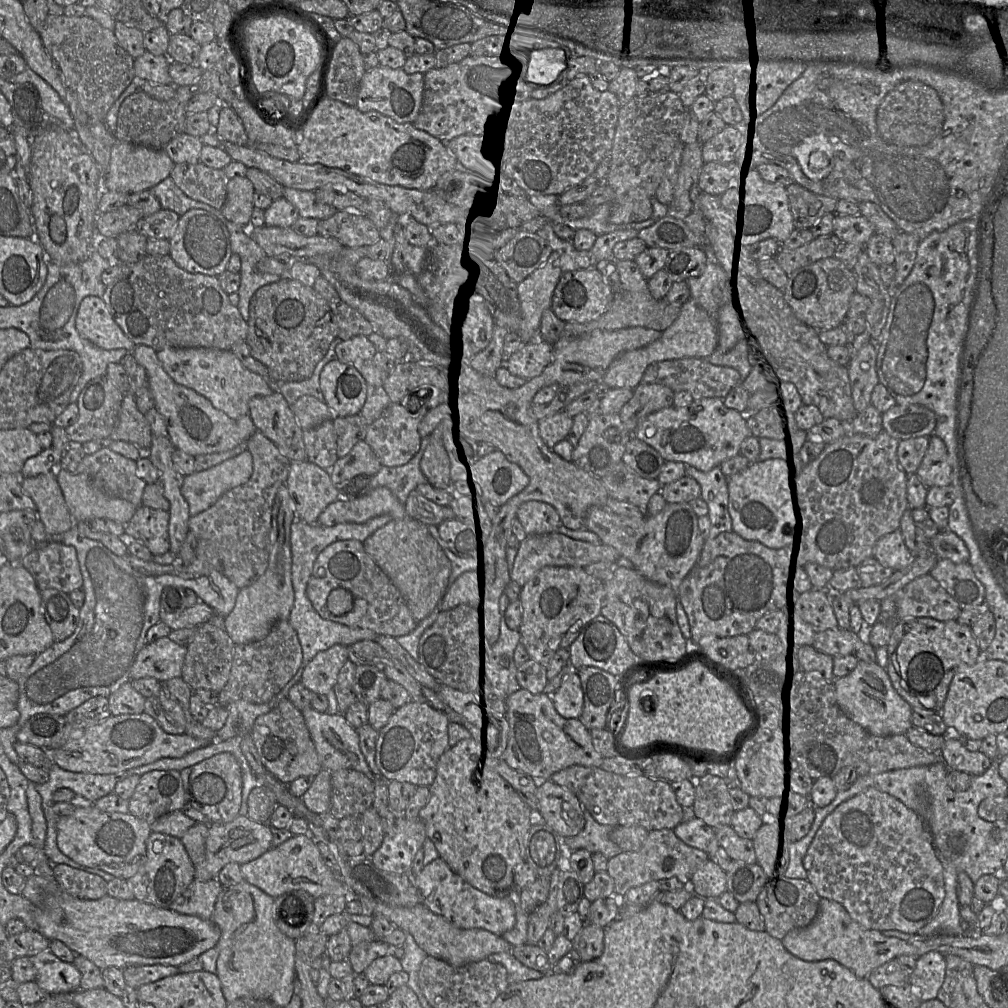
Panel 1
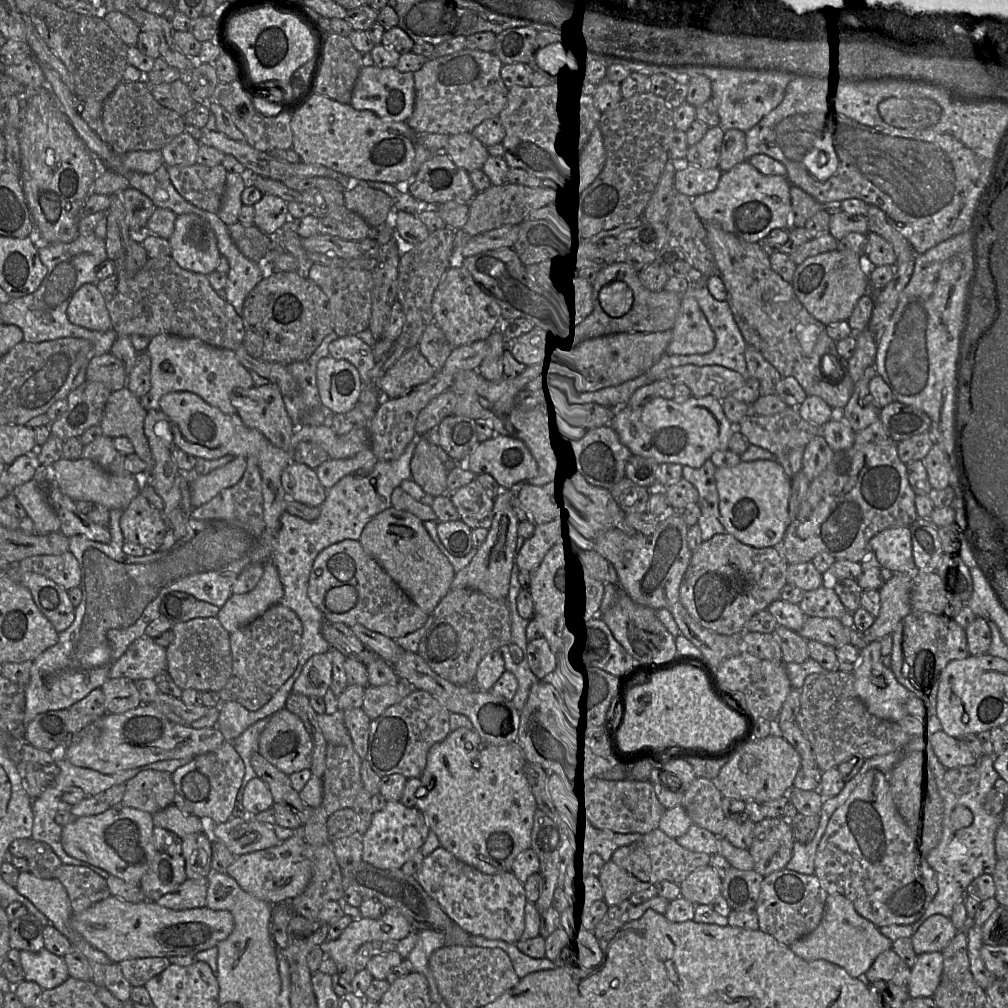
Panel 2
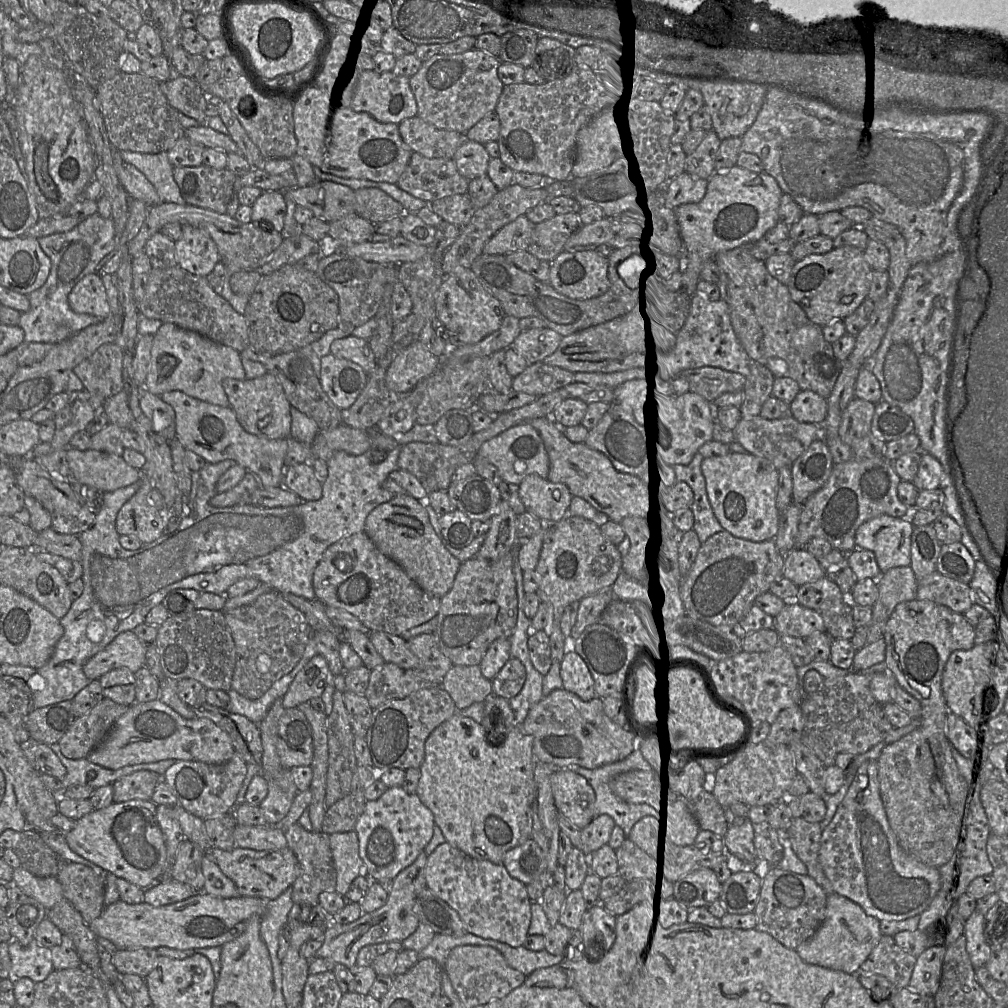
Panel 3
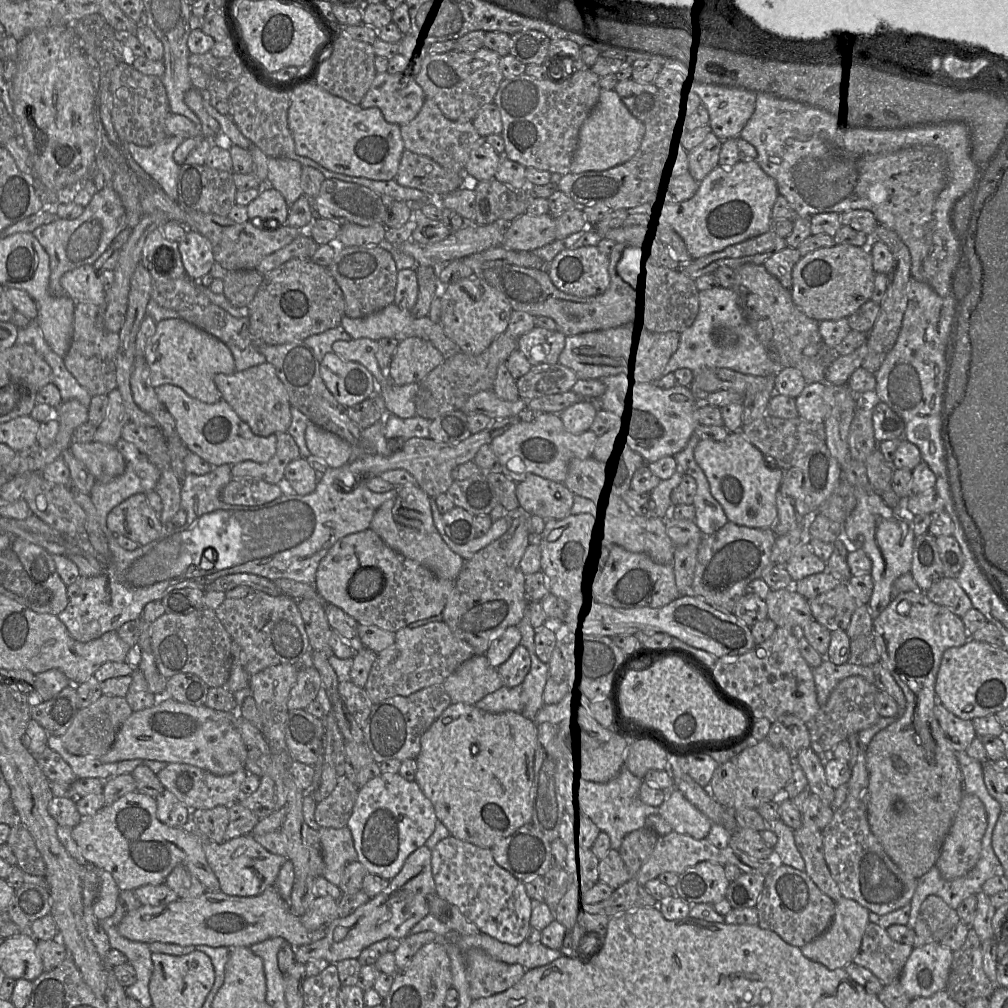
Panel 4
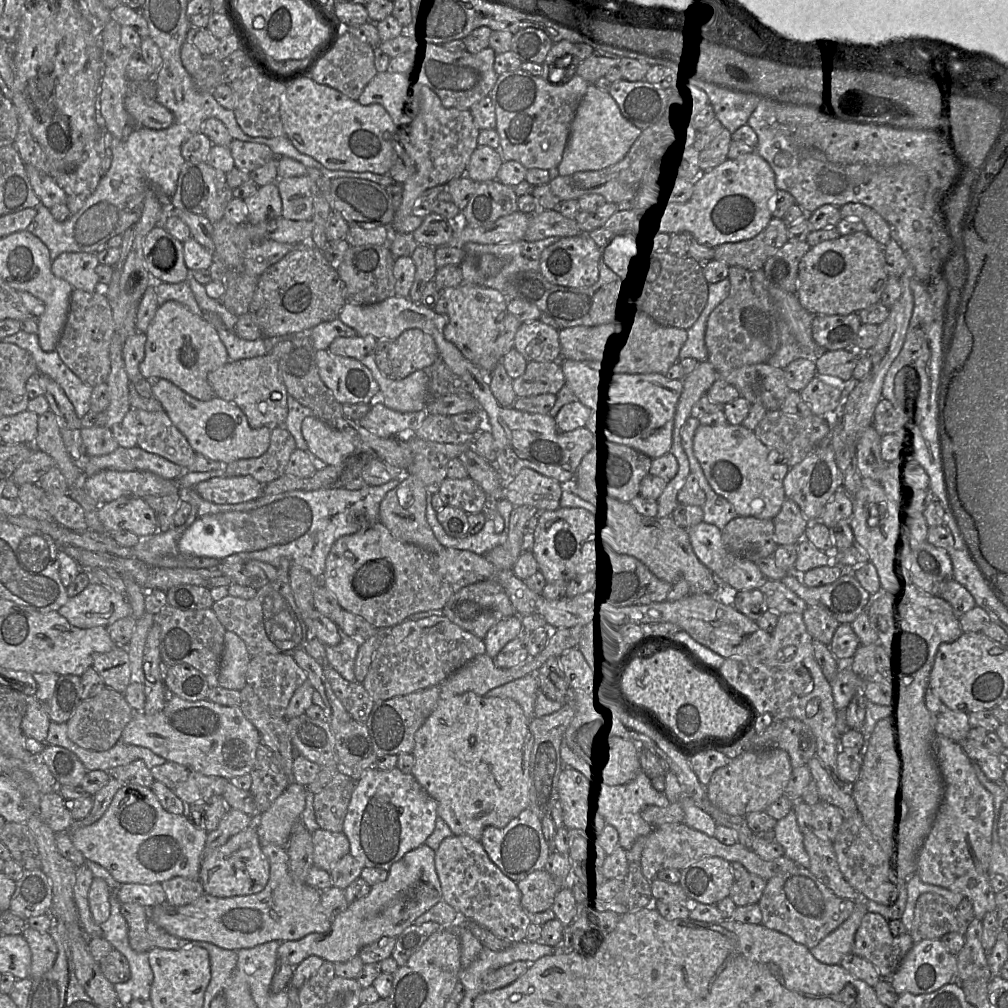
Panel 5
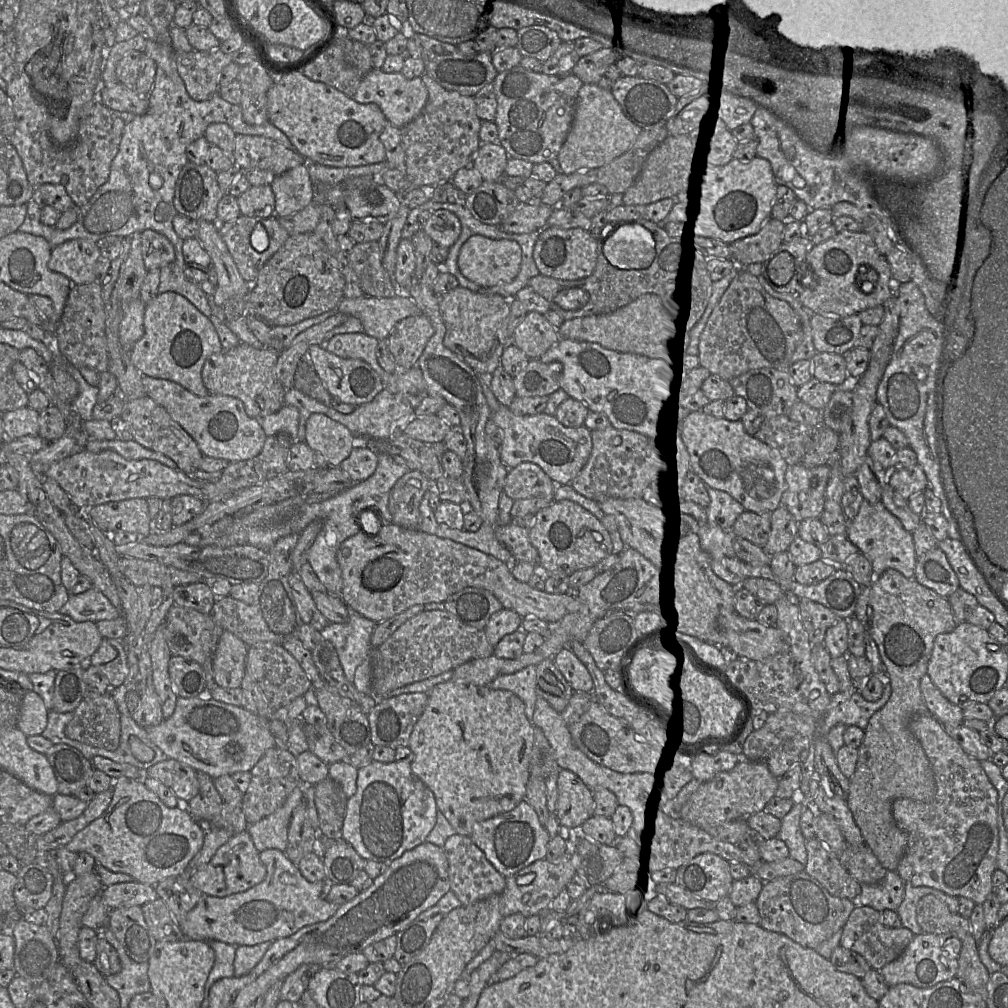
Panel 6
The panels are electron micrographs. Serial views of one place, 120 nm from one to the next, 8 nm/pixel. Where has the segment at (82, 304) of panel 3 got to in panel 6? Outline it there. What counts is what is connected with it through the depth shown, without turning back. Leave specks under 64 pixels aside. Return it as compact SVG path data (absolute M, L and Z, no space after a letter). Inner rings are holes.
M72 239L51 249L47 268L63 274L73 285L88 284L95 281L93 267L99 259L95 243Z

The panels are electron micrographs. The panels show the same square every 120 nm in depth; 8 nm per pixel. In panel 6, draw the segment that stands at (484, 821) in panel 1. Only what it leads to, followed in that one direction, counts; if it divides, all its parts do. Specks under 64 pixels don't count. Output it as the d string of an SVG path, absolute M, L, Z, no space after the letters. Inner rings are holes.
M449 680L428 693L427 706L409 738L408 747L414 754L410 766L433 792L437 809L456 833L470 837L476 823L509 812L525 799L534 741L535 726L526 716L525 703L516 694Z

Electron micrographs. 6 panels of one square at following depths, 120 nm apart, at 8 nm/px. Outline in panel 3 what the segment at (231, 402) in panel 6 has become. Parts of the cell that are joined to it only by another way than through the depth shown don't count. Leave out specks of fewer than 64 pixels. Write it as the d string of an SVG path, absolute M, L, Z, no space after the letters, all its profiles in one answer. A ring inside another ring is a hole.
M179 390L165 392L160 397L174 409L176 438L186 449L192 450L209 463L217 463L226 459L237 463L219 478L216 484L217 494L235 487L245 477L247 471L255 474L260 486L278 487L282 485L287 439L271 440L247 432L230 406L214 405Z

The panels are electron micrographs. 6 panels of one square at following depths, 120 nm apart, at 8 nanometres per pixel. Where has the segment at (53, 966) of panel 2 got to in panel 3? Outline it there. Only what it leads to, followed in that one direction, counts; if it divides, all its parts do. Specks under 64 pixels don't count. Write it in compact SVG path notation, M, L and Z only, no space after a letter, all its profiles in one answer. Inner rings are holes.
M11 941L9 943L11 978L29 978L35 983L44 981L54 971L50 949L36 941L29 945Z

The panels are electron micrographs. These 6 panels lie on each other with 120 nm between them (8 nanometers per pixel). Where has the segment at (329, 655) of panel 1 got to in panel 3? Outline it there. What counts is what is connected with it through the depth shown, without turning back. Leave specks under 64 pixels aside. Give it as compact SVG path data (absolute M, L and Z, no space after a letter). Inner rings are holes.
M313 656L295 676L286 694L282 697L284 709L295 708L310 699L319 698L326 685L333 685L333 675L325 658Z

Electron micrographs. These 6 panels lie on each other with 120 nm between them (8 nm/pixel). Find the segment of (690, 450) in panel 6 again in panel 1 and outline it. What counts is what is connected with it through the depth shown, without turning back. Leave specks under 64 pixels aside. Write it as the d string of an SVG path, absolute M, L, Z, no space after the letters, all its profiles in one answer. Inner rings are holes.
M770 459L749 464L727 479L732 532L772 550L782 550L800 530L797 492L787 475L786 461Z

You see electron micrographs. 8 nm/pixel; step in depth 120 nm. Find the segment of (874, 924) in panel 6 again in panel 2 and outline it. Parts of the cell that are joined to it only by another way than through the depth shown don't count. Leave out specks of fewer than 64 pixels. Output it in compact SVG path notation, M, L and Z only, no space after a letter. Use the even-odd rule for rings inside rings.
M889 949L881 953L873 962L863 979L871 984L878 980L891 982L900 987L907 987L911 968L894 952Z

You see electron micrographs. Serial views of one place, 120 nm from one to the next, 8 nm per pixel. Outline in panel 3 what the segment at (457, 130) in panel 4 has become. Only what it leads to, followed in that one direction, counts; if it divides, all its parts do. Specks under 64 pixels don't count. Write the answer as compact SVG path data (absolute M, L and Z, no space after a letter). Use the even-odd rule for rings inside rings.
M418 116L404 119L398 128L412 153L427 158L453 159L457 148L467 139L466 134L439 129Z

